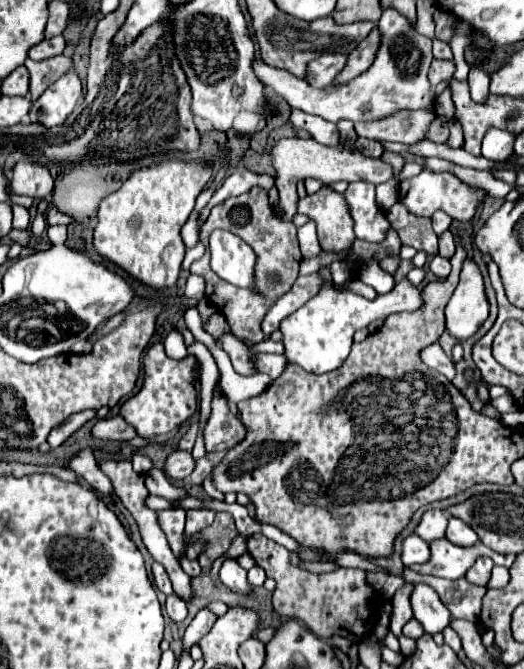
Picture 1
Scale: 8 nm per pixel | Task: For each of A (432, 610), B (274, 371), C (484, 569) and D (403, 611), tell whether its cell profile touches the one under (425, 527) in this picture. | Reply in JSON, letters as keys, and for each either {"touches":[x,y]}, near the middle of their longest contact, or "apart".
{"A":"apart","B":"apart","C":"apart","D":"apart"}

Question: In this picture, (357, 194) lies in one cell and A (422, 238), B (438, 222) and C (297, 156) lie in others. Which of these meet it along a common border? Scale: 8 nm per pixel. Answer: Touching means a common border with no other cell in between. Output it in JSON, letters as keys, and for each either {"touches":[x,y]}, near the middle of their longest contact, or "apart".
{"A":{"touches":[387,218]},"B":"apart","C":{"touches":[363,181]}}

